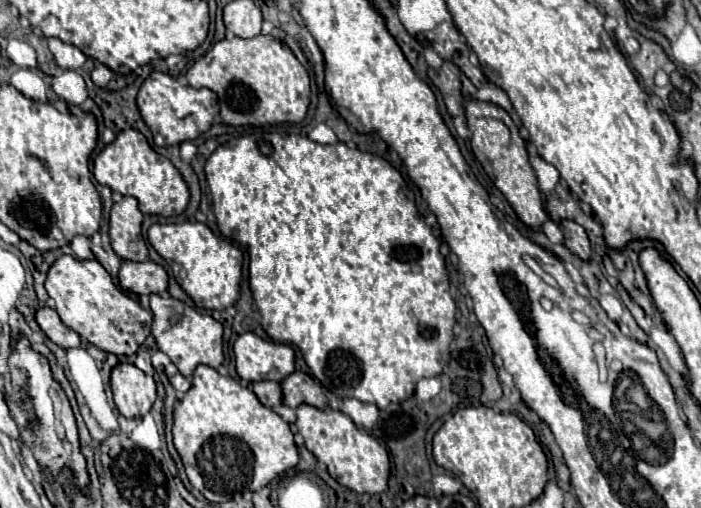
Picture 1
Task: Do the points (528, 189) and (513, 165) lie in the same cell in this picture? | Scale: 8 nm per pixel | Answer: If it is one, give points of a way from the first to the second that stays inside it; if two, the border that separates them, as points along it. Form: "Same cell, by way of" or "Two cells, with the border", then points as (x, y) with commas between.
Same cell, by way of (519, 178)

